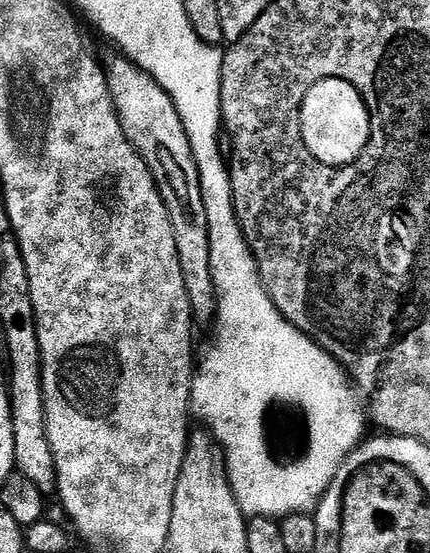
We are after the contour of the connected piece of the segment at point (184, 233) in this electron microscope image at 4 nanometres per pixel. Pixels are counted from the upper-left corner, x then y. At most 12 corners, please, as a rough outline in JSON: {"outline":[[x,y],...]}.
{"outline":[[105,63],[119,127],[167,209],[194,317],[213,312],[201,166],[169,95]]}

